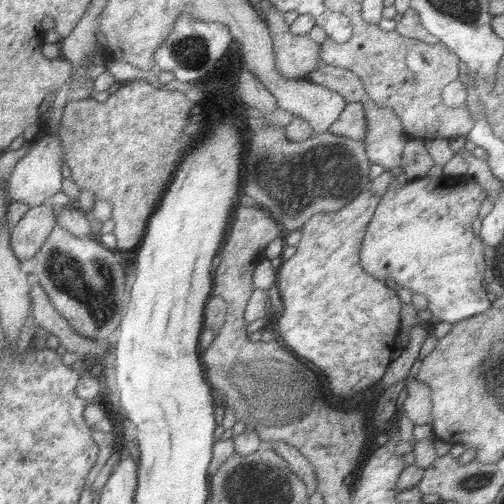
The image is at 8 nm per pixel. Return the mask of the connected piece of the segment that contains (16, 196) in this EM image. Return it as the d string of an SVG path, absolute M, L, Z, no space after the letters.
M59 120L59 124L55 124L55 130L51 128L45 130L45 136L39 136L33 142L33 148L13 166L9 174L9 196L13 202L23 202L29 208L35 208L43 204L47 198L53 198L61 190L61 180L65 178L61 176L61 164L65 166L61 128L63 128L63 122Z

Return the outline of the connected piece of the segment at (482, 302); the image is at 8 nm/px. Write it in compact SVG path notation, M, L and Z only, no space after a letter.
M397 176L395 180L389 184L387 188L387 194L379 200L377 204L377 210L371 218L371 222L367 224L367 232L365 232L365 238L363 238L363 244L361 244L361 266L367 274L371 274L373 278L377 280L387 280L391 278L397 286L403 286L403 288L409 288L411 294L421 294L427 298L427 310L431 314L431 318L437 318L439 322L445 322L445 324L457 324L461 320L467 320L469 316L477 316L477 314L483 314L485 310L489 310L491 302L487 300L487 290L481 286L483 282L483 272L485 272L485 254L487 254L487 248L485 248L485 242L481 240L479 234L473 234L471 232L471 222L477 216L477 208L479 208L479 202L485 198L485 190L475 182L475 178L469 178L469 176L459 176L459 178L451 178L451 176L441 176L441 178L421 178L421 180L403 180L399 182Z

